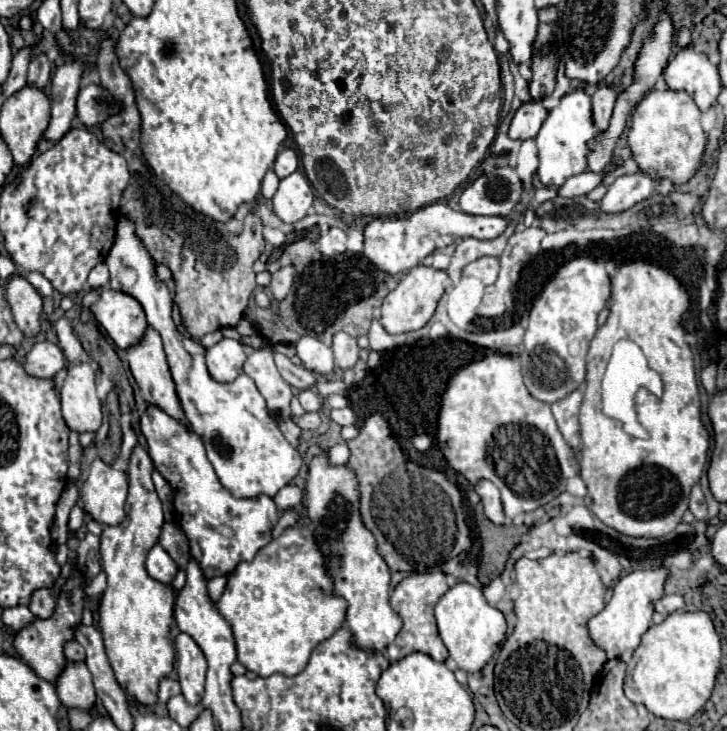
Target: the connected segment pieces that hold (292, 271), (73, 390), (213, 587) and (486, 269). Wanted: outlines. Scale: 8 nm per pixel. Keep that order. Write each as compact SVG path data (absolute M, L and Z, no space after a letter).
M284 266L276 274L272 274L272 282L270 282L268 288L278 302L282 302L286 298L286 294L291 291L296 276L298 276L298 273L294 266Z
M88 362L68 370L62 386L62 416L66 426L78 434L98 432L102 424L102 402L96 396L94 370Z
M218 576L218 578L210 578L208 580L208 594L210 594L210 598L214 602L222 596L224 588L226 588L226 576Z
M486 256L486 258L478 258L478 260L470 262L470 264L464 268L462 276L476 276L476 278L480 278L484 284L494 284L496 278L498 278L498 268L500 268L498 258Z

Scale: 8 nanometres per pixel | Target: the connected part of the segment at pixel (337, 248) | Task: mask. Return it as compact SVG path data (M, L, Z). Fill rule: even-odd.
M330 228L324 236L318 238L316 246L318 246L318 252L322 252L324 256L346 252L346 234L340 228Z

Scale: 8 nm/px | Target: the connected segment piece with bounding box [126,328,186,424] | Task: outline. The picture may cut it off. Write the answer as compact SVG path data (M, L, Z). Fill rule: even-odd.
M148 328L146 330L146 336L140 344L132 346L128 352L128 364L130 364L130 372L136 380L136 384L140 386L140 392L142 392L142 398L146 400L146 404L150 406L158 406L160 410L164 410L166 414L170 414L174 420L186 424L186 416L182 414L182 404L178 402L178 394L174 390L174 380L172 380L172 374L170 374L170 368L168 368L168 360L166 360L166 354L164 354L164 348L162 348L162 338L156 330Z

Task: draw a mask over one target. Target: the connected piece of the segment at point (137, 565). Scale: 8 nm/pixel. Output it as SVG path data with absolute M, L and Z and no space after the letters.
M136 444L130 460L128 460L128 478L130 478L130 494L128 494L128 504L126 504L126 518L124 522L116 526L104 526L102 536L100 536L100 552L102 552L102 570L108 576L108 586L102 594L100 610L98 610L98 628L104 638L106 654L110 660L110 666L116 674L118 684L122 690L132 696L138 704L154 704L158 700L158 682L160 678L168 676L174 670L174 646L170 640L170 626L174 620L174 590L154 578L148 576L144 560L148 550L158 542L158 536L162 532L162 504L156 496L154 482L152 482L152 472L154 472L154 460L150 458L148 450L142 444Z

